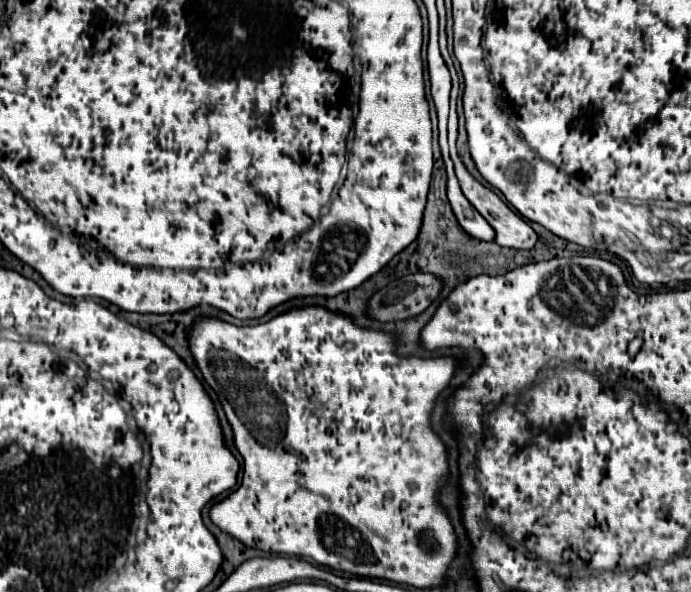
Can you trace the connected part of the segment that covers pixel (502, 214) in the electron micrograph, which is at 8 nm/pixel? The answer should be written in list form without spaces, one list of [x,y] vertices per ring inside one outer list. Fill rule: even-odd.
[[[450,115],[450,123],[448,123],[448,143],[450,143],[450,157],[452,157],[454,167],[456,167],[456,177],[458,177],[458,181],[460,181],[460,187],[462,187],[466,199],[478,209],[478,213],[480,213],[492,227],[496,227],[496,229],[494,229],[494,231],[496,231],[496,239],[494,239],[494,241],[496,241],[498,245],[502,245],[502,247],[532,249],[532,247],[536,245],[536,241],[538,241],[536,231],[534,231],[516,211],[512,211],[490,187],[482,185],[480,181],[476,181],[476,179],[468,173],[466,165],[462,163],[462,159],[458,157],[458,151],[456,151],[456,137],[458,137],[458,115]]]

